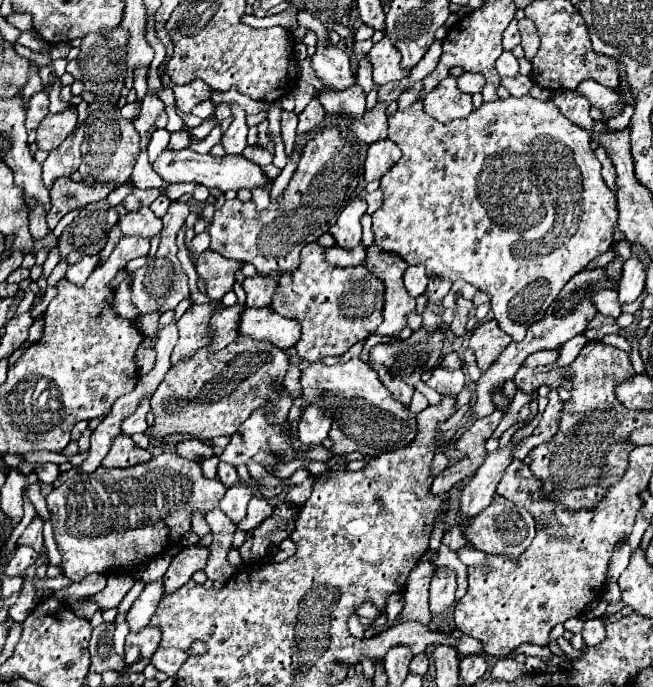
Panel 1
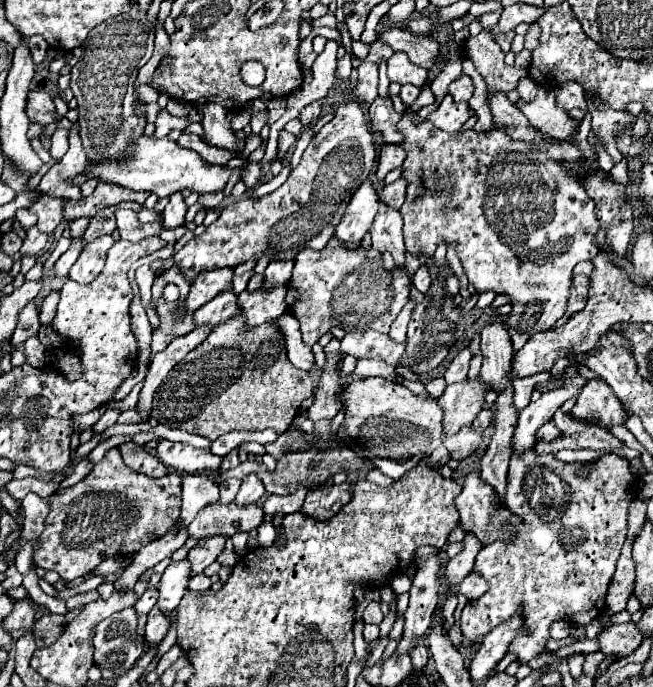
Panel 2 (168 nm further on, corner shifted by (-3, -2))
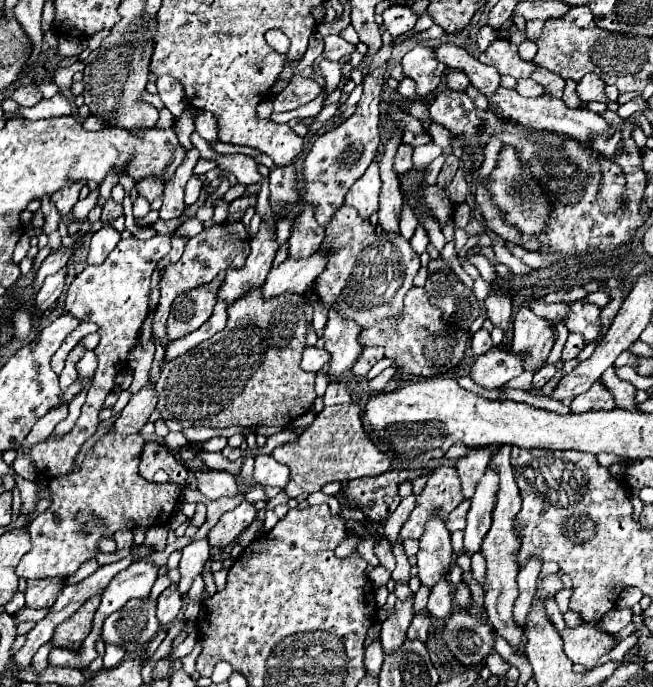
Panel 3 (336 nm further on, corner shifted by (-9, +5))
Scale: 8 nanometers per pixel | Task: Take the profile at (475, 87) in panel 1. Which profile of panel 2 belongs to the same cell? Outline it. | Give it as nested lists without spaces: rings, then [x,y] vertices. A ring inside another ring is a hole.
[[[462,75],[460,79],[456,79],[456,81],[448,87],[448,93],[454,97],[454,101],[470,101],[470,97],[472,97],[472,93],[474,93],[472,77]]]

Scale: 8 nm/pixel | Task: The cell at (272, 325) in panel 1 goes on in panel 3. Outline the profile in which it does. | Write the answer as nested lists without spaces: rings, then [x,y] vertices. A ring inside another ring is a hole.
[[[308,346],[302,354],[302,368],[306,372],[318,372],[328,362],[328,352],[324,348]]]

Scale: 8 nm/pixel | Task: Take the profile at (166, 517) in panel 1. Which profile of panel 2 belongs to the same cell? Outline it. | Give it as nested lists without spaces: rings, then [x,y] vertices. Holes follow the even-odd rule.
[[[110,449],[104,459],[94,465],[88,477],[84,477],[78,485],[66,487],[62,493],[52,495],[50,513],[46,517],[46,527],[40,535],[42,545],[34,551],[34,565],[42,569],[56,571],[64,581],[72,581],[76,577],[88,575],[98,563],[108,557],[130,557],[150,541],[168,533],[180,519],[180,481],[182,475],[176,471],[168,471],[164,479],[150,479],[146,475],[134,473],[122,461],[118,449]]]

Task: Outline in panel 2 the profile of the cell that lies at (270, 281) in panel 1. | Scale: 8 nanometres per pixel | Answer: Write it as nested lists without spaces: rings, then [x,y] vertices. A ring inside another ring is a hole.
[[[272,259],[268,269],[264,271],[264,281],[262,281],[262,289],[272,289],[274,285],[286,285],[290,281],[290,273],[292,273],[292,261],[278,261]]]

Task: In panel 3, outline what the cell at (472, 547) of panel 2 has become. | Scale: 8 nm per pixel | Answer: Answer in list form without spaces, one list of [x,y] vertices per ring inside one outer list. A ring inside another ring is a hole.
[[[488,466],[484,472],[484,478],[480,478],[476,492],[472,496],[472,506],[468,510],[468,524],[464,528],[464,552],[474,554],[480,552],[482,538],[486,536],[490,522],[492,522],[492,510],[496,506],[496,494],[498,494],[498,478],[496,470]]]

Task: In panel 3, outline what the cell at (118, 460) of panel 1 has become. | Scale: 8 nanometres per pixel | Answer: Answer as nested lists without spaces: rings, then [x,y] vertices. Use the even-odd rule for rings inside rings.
[[[148,442],[144,446],[142,462],[140,462],[140,476],[148,482],[170,482],[178,486],[186,486],[188,470],[184,464],[176,460],[172,450],[168,450],[162,444]]]

